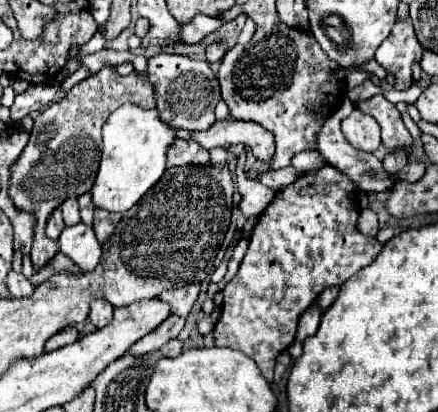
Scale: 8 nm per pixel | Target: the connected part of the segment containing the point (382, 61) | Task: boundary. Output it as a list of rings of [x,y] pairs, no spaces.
[[[410,20],[396,22],[390,36],[378,46],[376,62],[390,74],[396,76],[396,88],[406,90],[412,86],[412,70],[410,64],[418,62],[422,56],[422,46],[414,36],[414,28]]]

